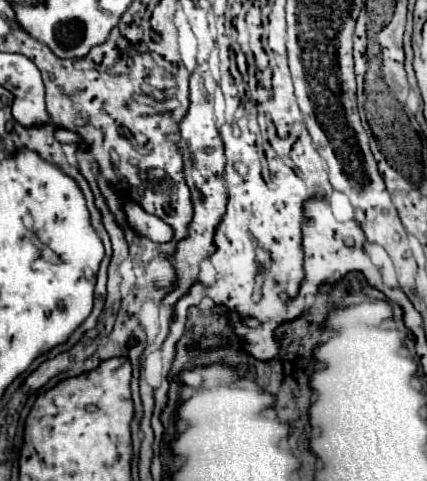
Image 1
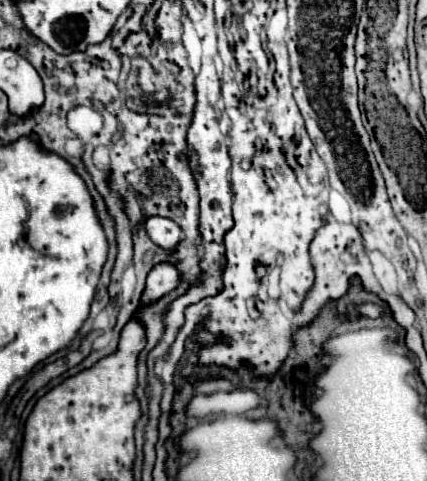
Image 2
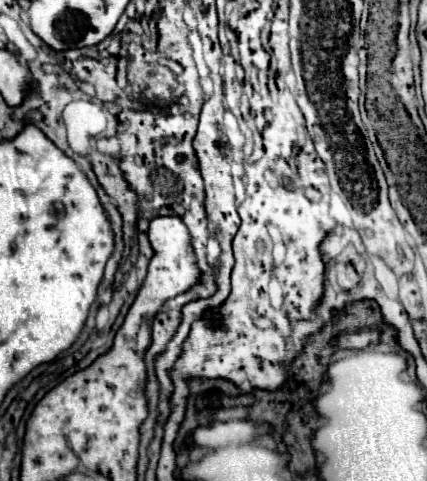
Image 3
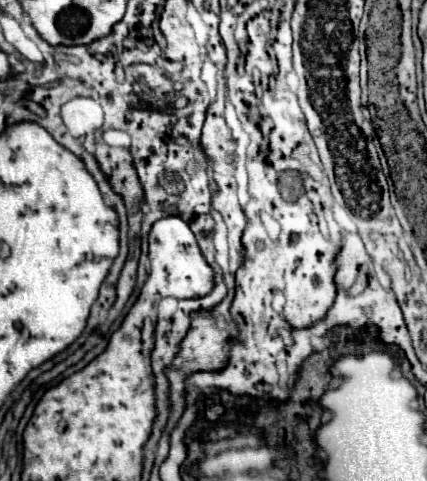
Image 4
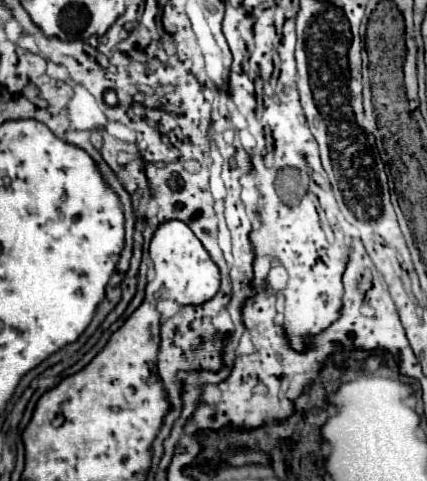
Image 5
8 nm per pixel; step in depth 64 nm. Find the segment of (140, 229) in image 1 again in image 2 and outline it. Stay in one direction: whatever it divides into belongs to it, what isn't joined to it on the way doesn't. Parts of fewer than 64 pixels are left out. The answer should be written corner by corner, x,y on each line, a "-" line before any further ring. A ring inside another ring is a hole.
162,216
148,218
146,232
148,232
150,240
166,252
176,252
176,246
182,240
182,228
174,220
162,218

